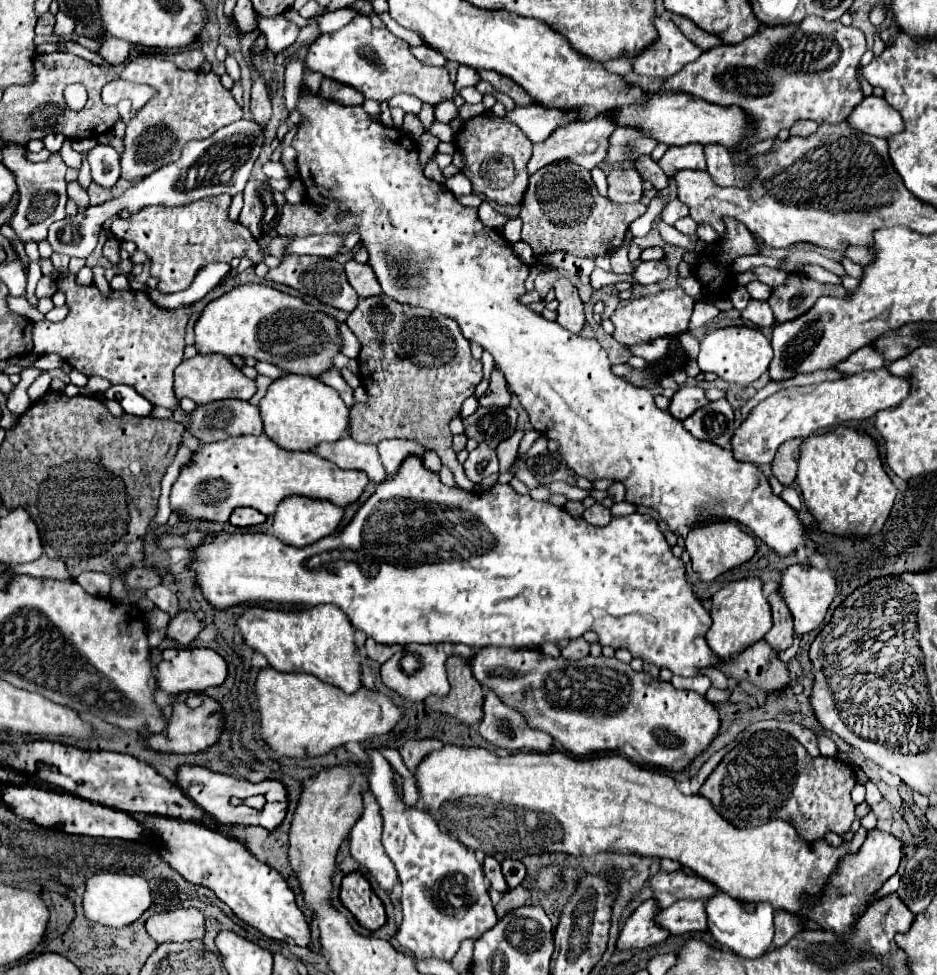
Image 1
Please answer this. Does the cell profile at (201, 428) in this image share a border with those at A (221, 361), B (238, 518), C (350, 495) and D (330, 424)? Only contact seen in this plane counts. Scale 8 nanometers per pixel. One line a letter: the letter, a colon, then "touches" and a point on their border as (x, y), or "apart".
A: touches (224, 399)
B: apart
C: touches (232, 436)
D: touches (261, 418)

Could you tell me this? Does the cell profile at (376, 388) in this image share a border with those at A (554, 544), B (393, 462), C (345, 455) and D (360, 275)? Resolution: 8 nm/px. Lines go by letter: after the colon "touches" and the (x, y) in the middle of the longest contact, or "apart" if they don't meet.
A: touches (466, 489)
B: touches (405, 439)
C: touches (360, 441)
D: touches (371, 296)

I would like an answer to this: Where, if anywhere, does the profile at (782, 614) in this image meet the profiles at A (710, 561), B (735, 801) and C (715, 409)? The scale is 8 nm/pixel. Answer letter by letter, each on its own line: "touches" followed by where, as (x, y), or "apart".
A: apart
B: apart
C: apart

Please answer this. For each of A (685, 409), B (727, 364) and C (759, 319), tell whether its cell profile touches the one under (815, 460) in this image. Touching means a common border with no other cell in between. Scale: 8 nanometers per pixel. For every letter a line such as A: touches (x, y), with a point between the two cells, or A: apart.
A: apart
B: apart
C: apart

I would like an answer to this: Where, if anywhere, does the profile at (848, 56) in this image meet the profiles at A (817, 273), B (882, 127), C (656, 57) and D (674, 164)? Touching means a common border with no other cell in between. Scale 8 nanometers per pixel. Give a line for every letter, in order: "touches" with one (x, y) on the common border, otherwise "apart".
A: apart
B: touches (855, 107)
C: touches (685, 66)
D: touches (705, 158)

